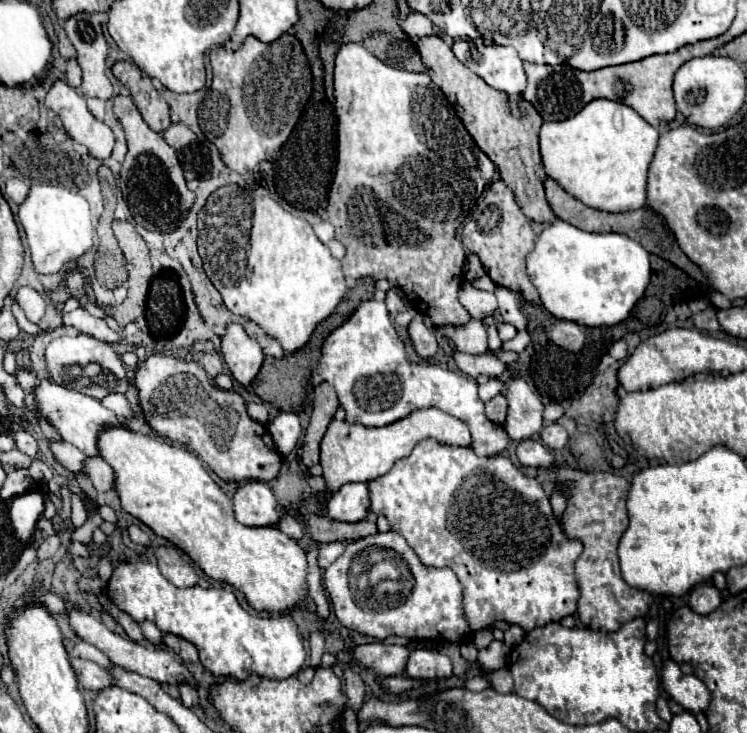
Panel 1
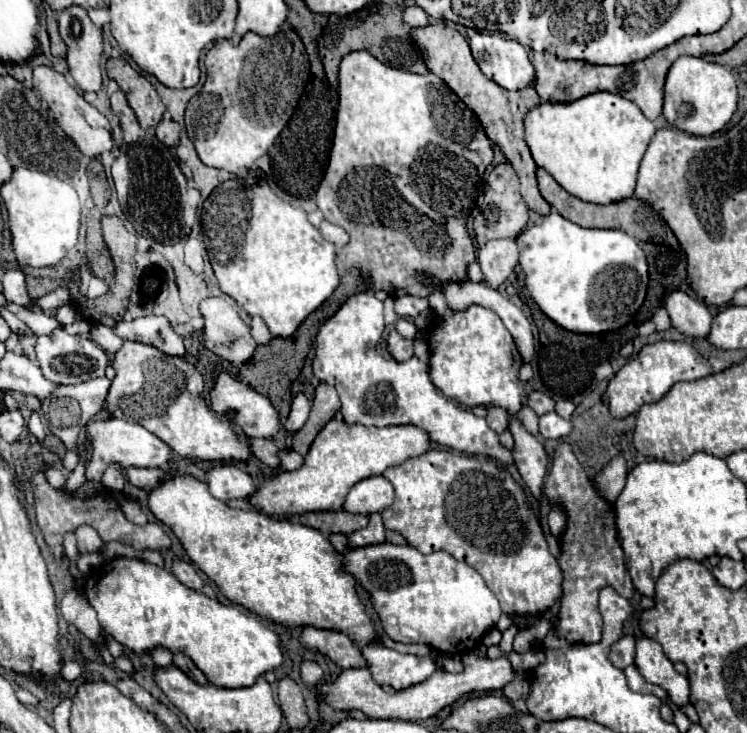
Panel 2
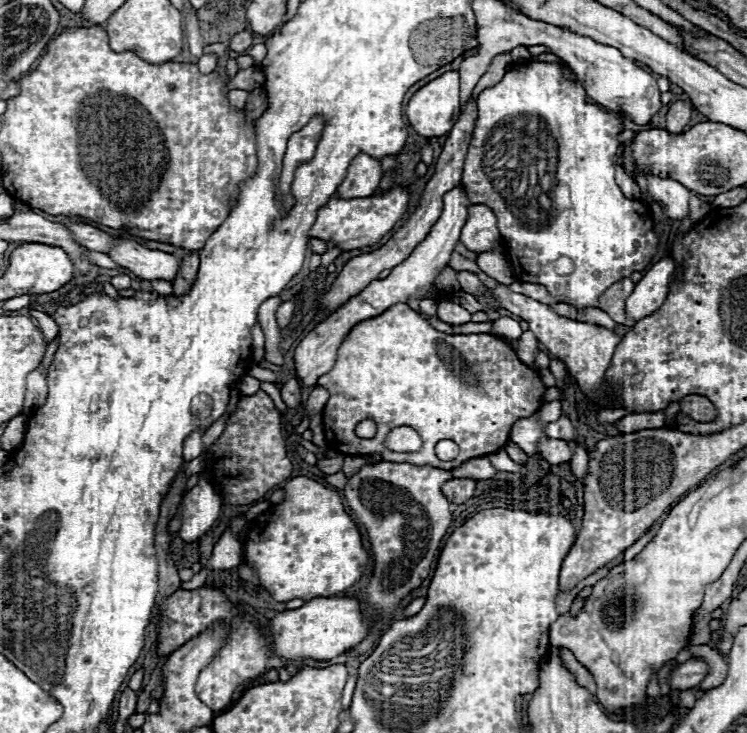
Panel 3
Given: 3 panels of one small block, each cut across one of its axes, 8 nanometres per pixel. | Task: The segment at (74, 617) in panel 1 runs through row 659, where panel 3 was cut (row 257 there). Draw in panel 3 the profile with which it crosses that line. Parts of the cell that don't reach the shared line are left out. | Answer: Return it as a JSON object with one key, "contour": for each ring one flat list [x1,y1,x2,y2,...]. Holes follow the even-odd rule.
{"contour":[[114,238,114,246,106,252,118,266,128,268,130,272,134,272,138,278,144,280,174,280,176,272,178,272,178,258,174,258,172,254,160,252,160,250,148,250,142,244,134,242,134,240,122,240,122,238]]}

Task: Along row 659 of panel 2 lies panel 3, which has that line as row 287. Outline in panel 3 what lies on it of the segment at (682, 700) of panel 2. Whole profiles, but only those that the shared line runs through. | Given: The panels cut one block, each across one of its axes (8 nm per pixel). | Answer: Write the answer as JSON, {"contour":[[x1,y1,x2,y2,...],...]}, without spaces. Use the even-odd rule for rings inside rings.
{"contour":[[664,258,654,264,644,278,636,284,634,292,626,300,626,318,638,322,650,314,654,314,666,300,668,286,674,274,674,260]]}

